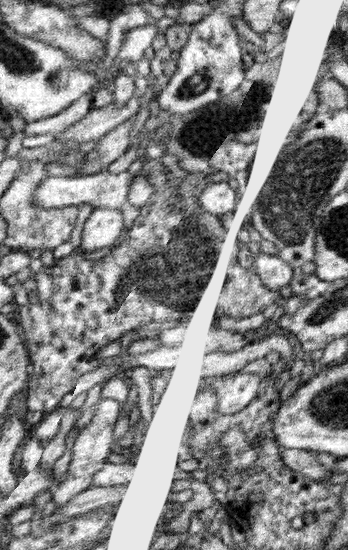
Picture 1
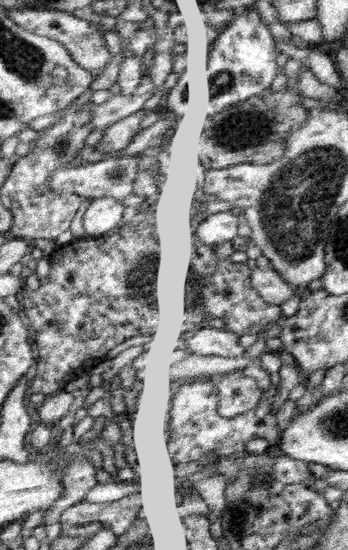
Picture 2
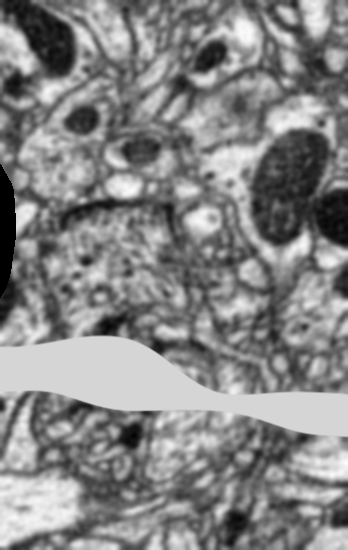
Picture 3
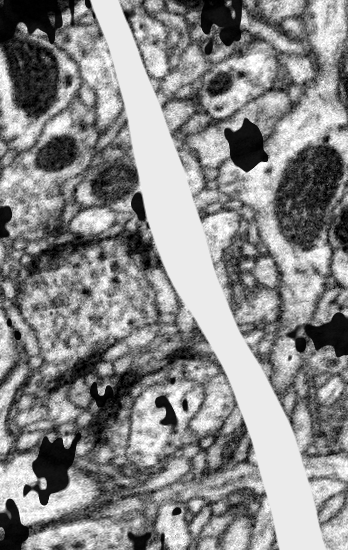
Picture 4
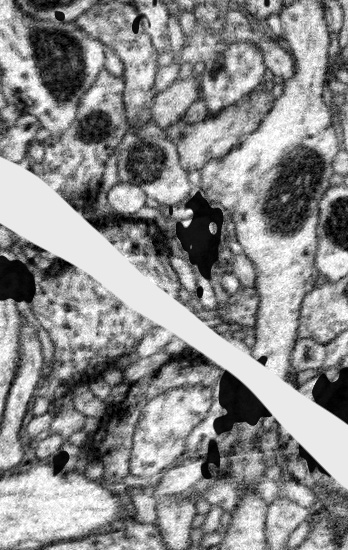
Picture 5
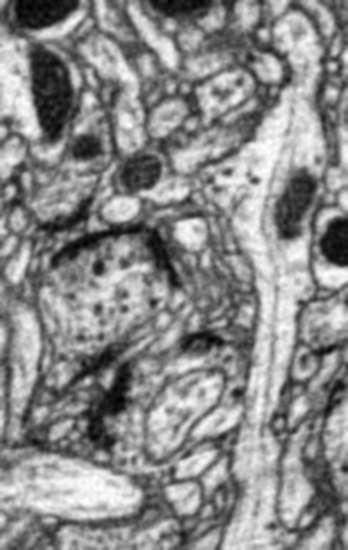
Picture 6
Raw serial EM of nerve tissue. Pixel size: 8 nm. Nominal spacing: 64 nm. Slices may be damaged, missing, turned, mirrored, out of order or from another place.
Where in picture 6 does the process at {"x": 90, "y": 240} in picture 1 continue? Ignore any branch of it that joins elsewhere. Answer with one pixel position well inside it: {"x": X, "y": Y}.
{"x": 121, "y": 208}

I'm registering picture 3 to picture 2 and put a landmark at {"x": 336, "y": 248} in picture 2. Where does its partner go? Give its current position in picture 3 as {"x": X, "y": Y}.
{"x": 321, "y": 226}

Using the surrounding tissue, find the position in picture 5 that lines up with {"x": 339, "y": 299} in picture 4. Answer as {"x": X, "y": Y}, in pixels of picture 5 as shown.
{"x": 324, "y": 295}

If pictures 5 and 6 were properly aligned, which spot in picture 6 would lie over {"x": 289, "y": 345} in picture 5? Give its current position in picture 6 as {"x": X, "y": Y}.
{"x": 287, "y": 353}

